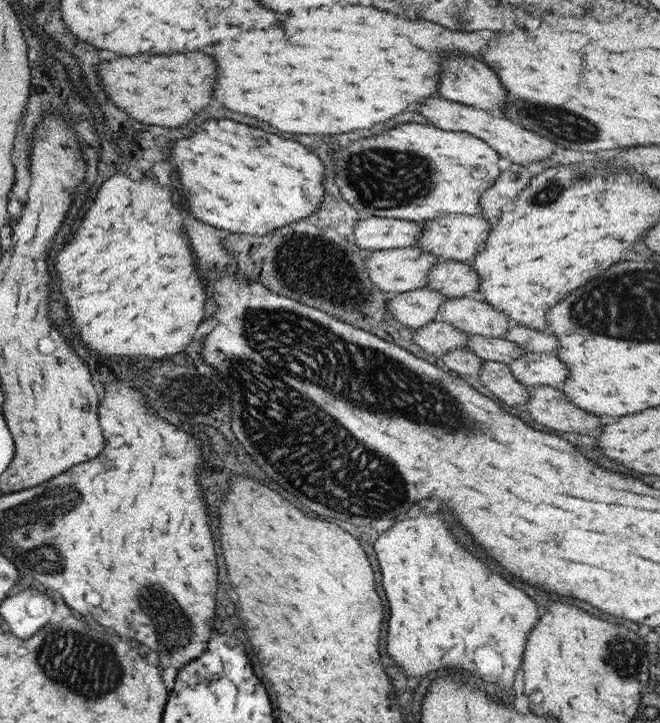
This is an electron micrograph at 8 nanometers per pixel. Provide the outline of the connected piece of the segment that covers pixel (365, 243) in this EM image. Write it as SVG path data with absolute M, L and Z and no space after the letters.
M367 217L356 220L353 236L356 246L367 252L411 247L418 242L424 226L420 221Z

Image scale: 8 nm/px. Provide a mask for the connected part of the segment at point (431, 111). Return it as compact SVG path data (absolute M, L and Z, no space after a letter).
M429 98L421 106L423 106L423 116L429 122L433 122L435 128L443 131L472 134L475 138L480 138L487 146L491 146L499 157L506 158L512 163L529 164L557 155L556 145L551 140L547 140L547 137L531 132L531 130L525 130L519 124L515 124L515 122L496 113L465 106L459 102L447 102L447 100L441 100L441 98Z

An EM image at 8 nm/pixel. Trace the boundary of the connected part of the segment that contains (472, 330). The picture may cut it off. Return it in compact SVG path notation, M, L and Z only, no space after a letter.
M459 297L446 299L439 305L436 320L451 323L471 335L504 338L505 333L517 323L503 316L503 312L478 298Z

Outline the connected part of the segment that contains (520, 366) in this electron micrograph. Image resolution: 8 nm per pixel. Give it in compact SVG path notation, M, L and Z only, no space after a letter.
M523 352L507 364L511 374L526 387L557 387L567 378L567 368L551 353Z

